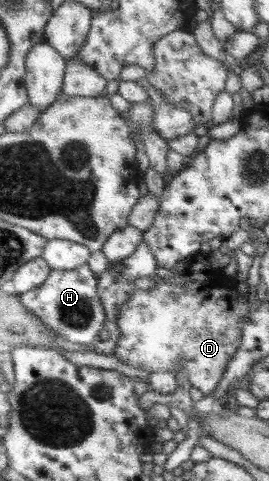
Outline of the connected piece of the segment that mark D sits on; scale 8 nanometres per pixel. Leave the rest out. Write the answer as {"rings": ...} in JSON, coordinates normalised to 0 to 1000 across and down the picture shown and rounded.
{"rings":[[[781,520],[773,528],[743,522],[684,541],[684,563],[665,570],[680,568],[680,572],[699,574],[706,588],[699,588],[695,597],[628,593],[606,584],[595,588],[580,584],[565,599],[506,597],[506,607],[487,615],[487,624],[480,624],[480,628],[461,628],[461,634],[454,634],[454,638],[446,638],[446,647],[439,647],[439,680],[446,680],[450,692],[442,703],[442,719],[435,719],[424,732],[424,740],[454,748],[461,757],[502,765],[546,767],[554,778],[595,771],[639,771],[647,778],[654,778],[662,748],[680,744],[673,763],[684,763],[703,794],[714,798],[714,802],[743,811],[758,823],[796,819],[799,811],[814,805],[818,792],[829,788],[851,753],[877,744],[877,730],[900,715],[907,665],[926,661],[922,653],[929,655],[929,649],[937,651],[941,644],[937,634],[922,632],[922,626],[907,628],[892,613],[877,609],[877,597],[870,597],[870,576],[840,576],[818,568],[818,559],[796,559],[788,553],[781,553],[781,534],[788,532],[792,522],[803,520]]]}

